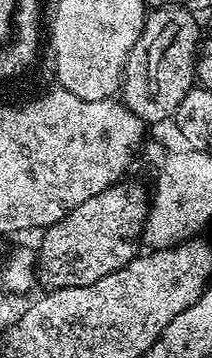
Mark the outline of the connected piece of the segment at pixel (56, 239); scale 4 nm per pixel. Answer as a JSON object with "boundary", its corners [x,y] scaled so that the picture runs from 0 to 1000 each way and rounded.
{"boundary":[[[571,506],[481,539],[387,561],[368,584],[311,595],[255,628],[203,637],[189,701],[165,704],[170,777],[226,813],[443,796],[519,763],[575,751],[646,721],[642,687],[665,687],[679,620],[698,615],[708,545],[660,511]]]}

